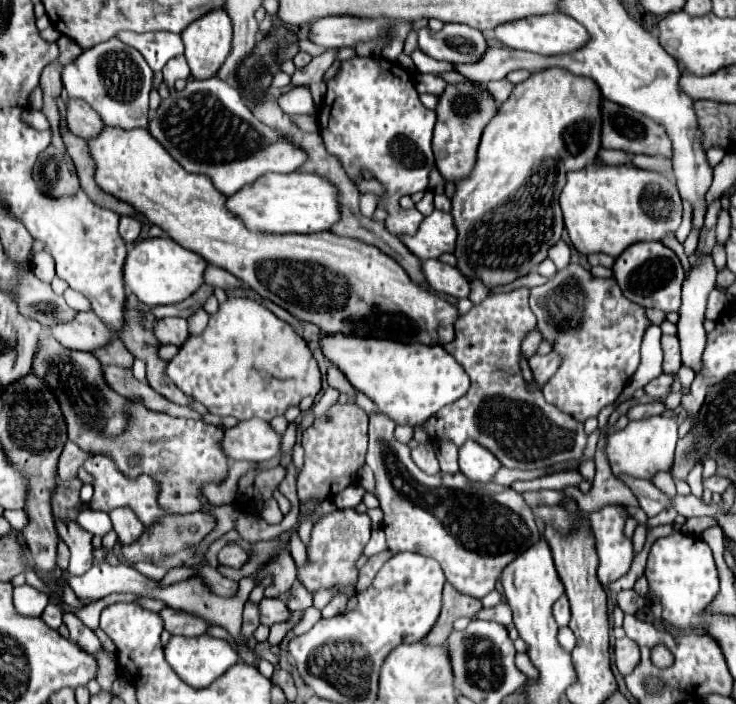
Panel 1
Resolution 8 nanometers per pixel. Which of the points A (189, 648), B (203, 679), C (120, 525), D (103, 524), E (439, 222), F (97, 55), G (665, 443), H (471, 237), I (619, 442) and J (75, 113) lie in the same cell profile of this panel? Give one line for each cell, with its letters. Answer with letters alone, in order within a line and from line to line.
A B
C
D
E
F
G I
H
J

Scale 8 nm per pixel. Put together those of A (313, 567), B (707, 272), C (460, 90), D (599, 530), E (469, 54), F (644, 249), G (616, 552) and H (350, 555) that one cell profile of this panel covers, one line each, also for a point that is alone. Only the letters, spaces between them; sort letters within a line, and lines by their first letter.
A H
B
C
D G
E
F

